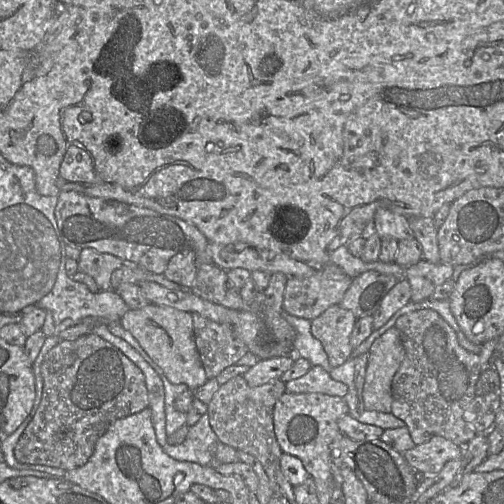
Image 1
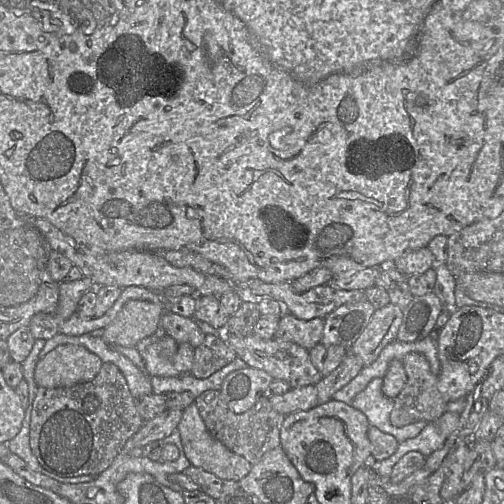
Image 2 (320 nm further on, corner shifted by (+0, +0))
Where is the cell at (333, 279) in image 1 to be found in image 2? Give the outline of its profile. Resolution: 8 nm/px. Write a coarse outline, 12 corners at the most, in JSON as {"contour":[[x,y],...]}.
{"contour":[[285,312],[273,338],[309,351],[321,342],[323,318]]}

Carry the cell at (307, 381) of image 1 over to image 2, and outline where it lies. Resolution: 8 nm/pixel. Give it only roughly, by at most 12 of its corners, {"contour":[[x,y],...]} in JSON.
{"contour":[[315,385],[269,397],[285,416],[319,405]]}

